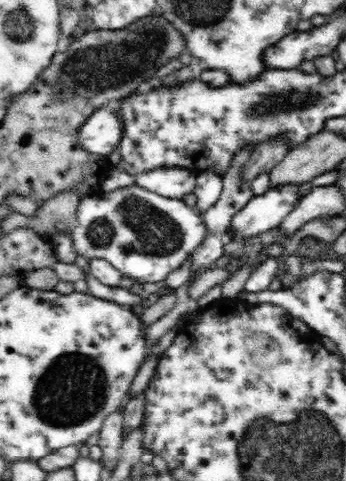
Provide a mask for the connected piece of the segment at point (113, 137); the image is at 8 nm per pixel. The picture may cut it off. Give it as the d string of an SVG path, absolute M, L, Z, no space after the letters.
M101 108L89 117L77 134L79 144L88 153L106 157L116 150L124 124L120 123L115 112Z

